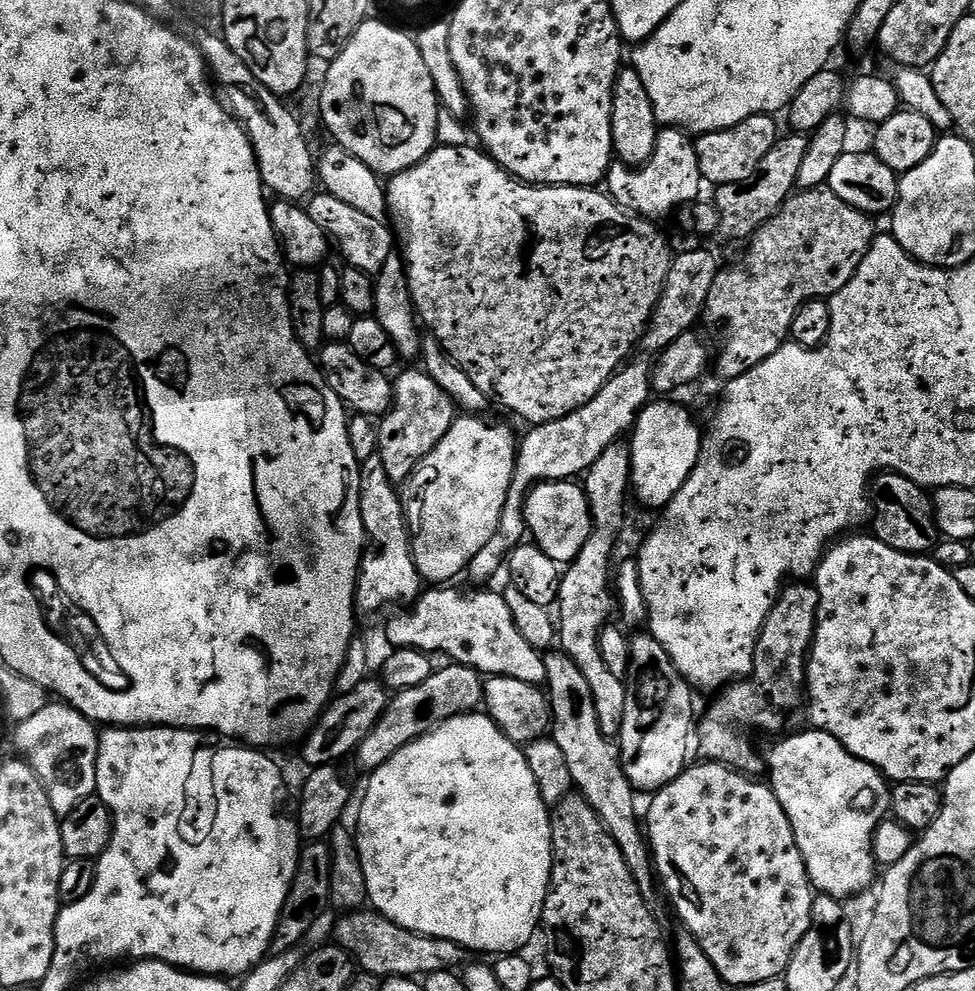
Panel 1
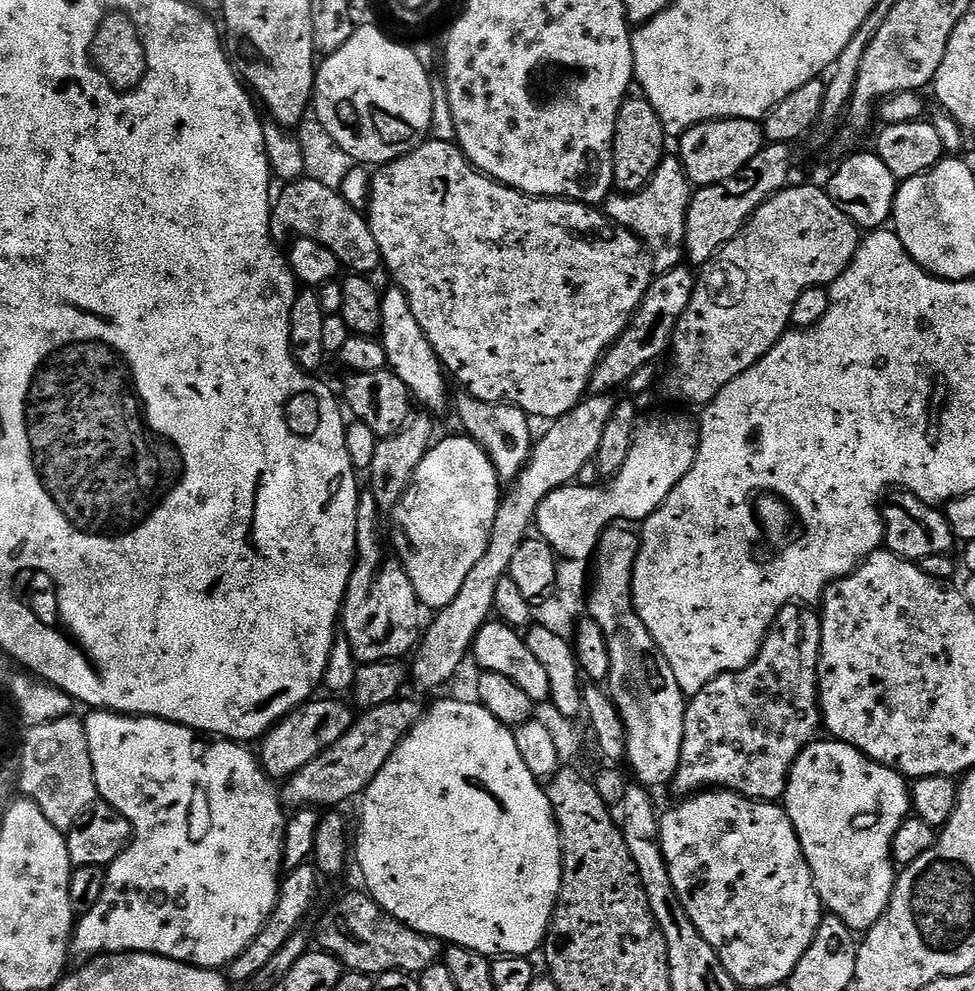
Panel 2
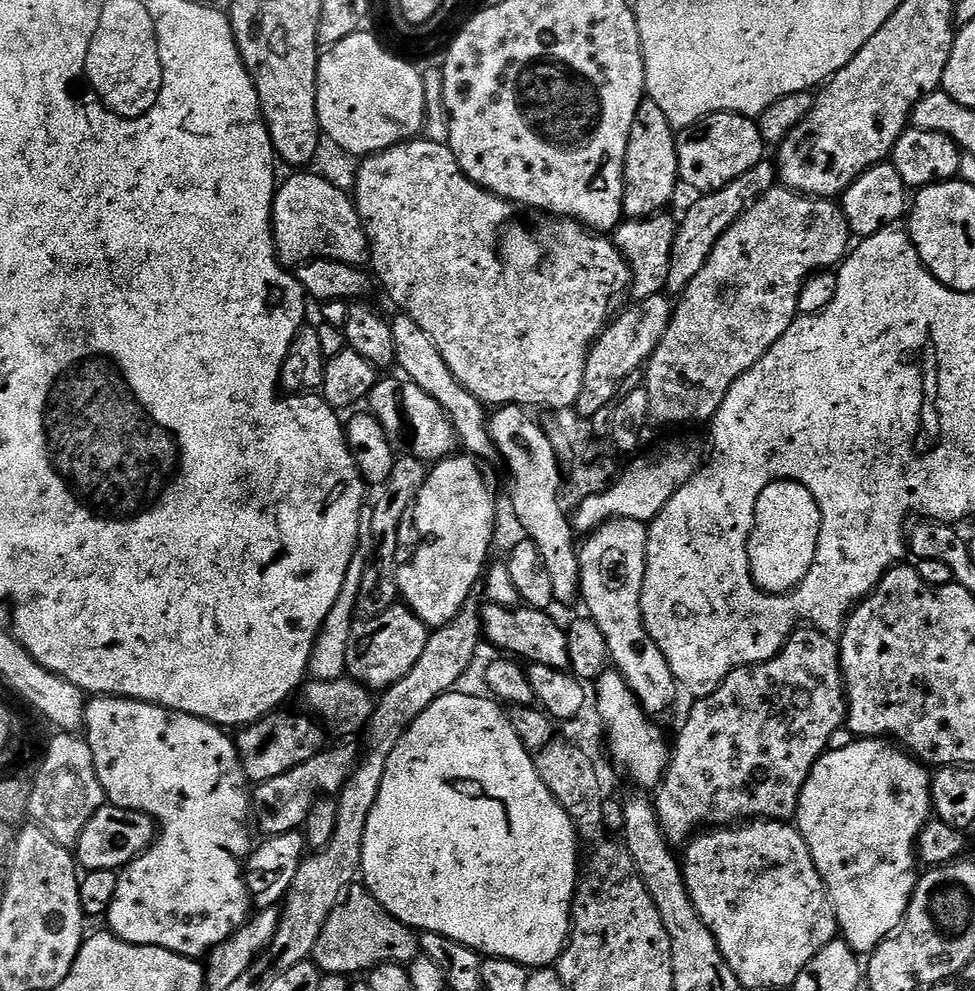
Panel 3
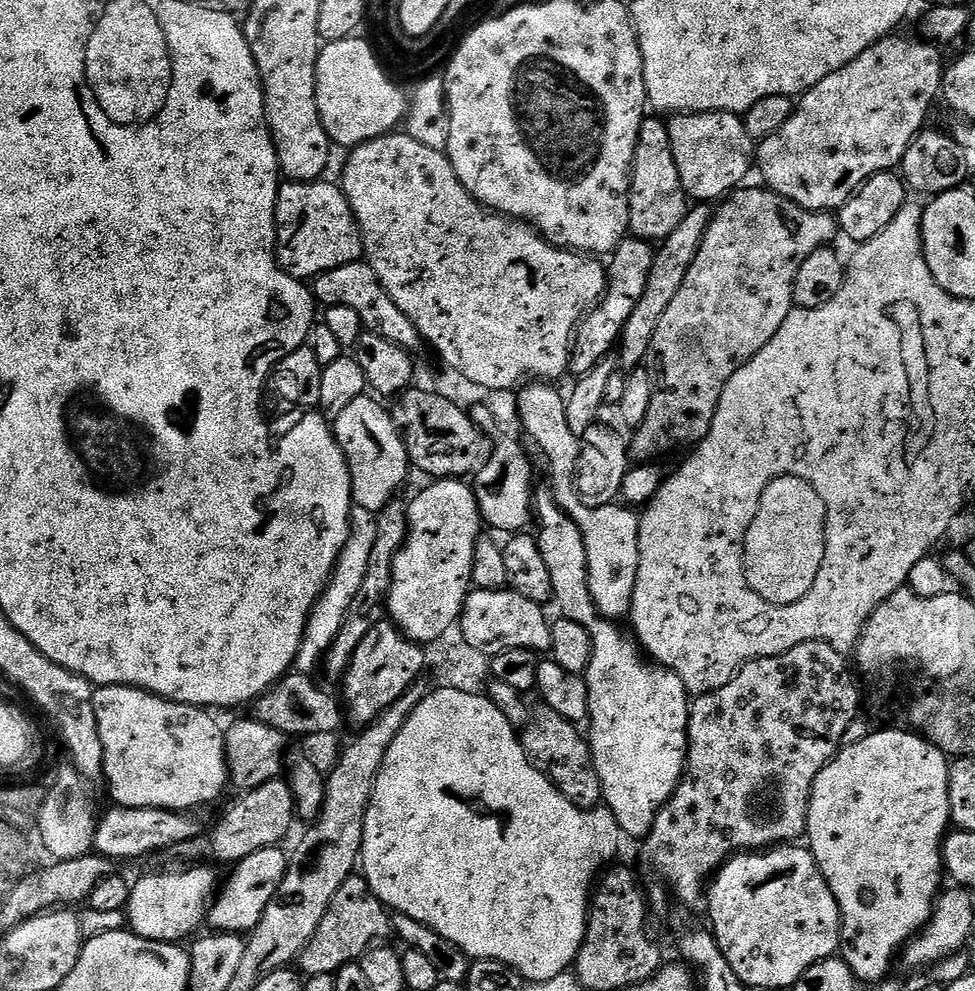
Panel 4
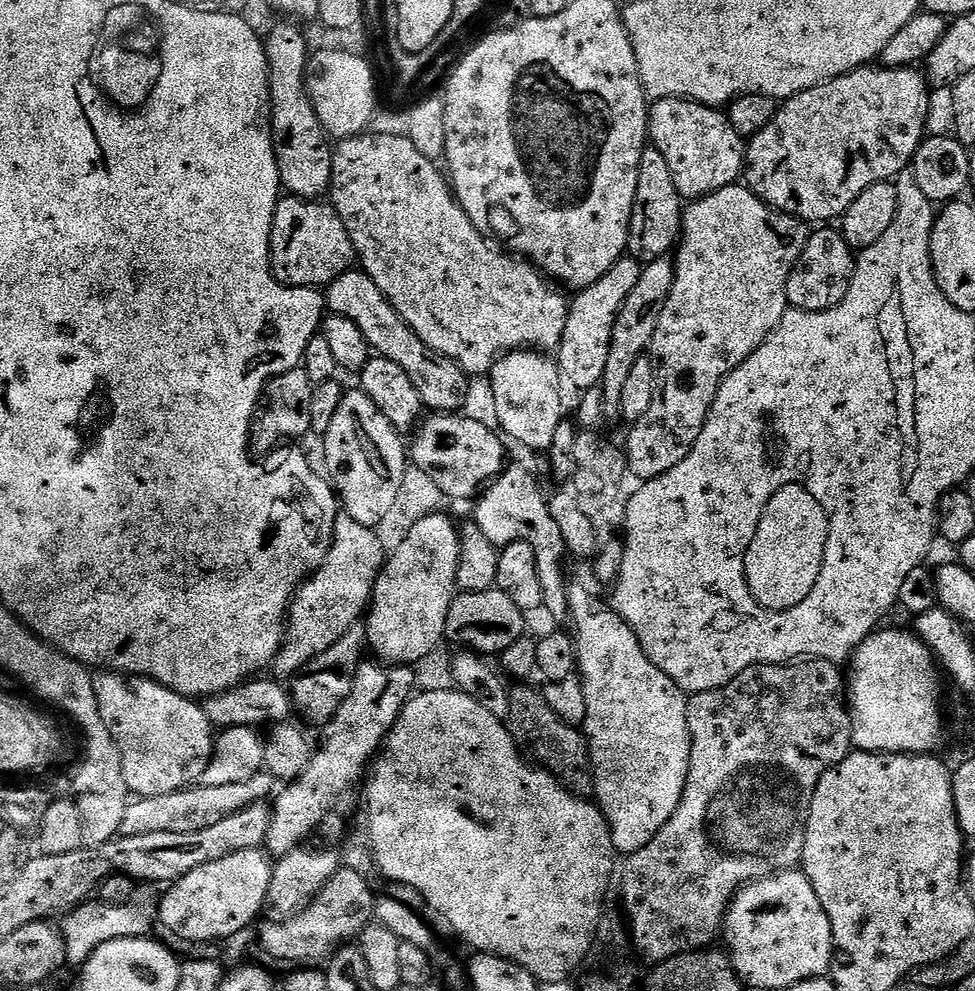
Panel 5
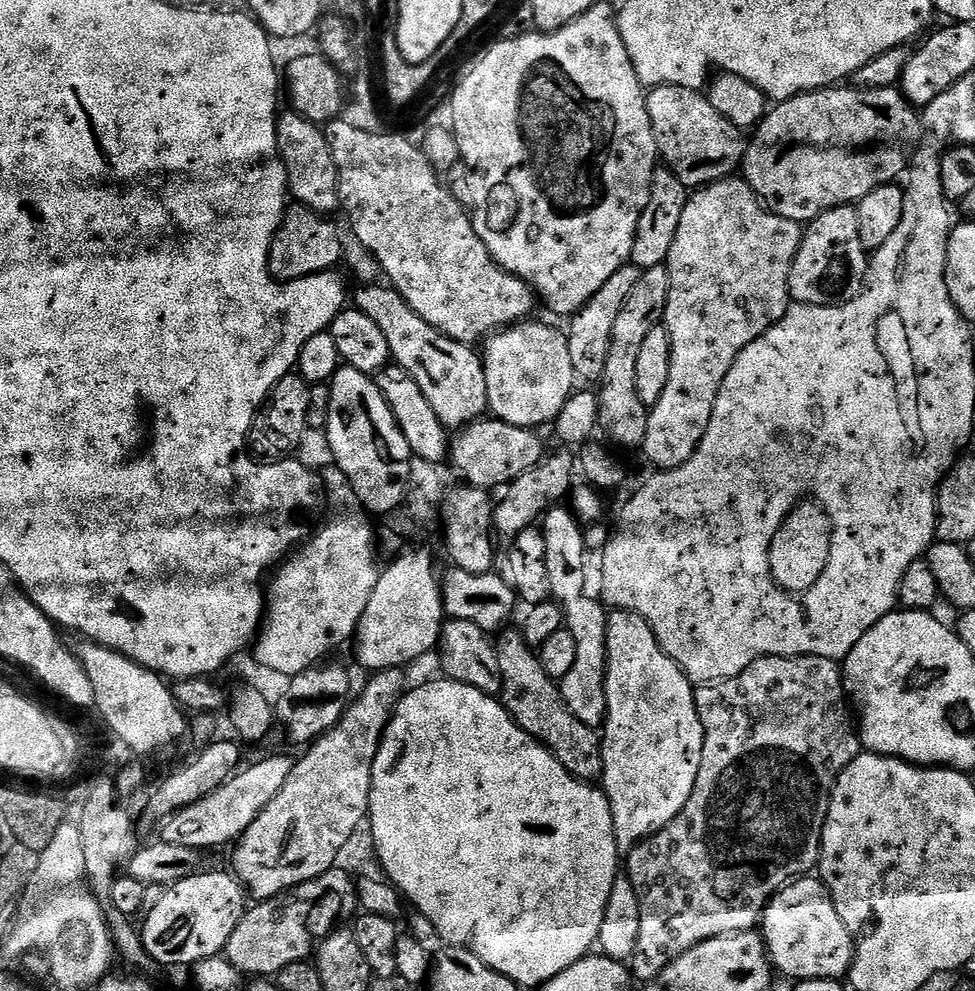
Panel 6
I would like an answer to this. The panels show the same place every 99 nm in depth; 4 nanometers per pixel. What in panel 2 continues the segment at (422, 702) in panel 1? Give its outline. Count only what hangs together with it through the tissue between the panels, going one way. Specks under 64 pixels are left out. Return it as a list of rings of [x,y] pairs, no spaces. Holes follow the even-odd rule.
[[[397,698],[377,708],[361,711],[355,717],[346,734],[330,746],[314,762],[302,766],[293,776],[287,777],[282,784],[282,804],[285,809],[317,808],[332,810],[344,806],[347,800],[363,797],[364,791],[378,778],[378,770],[386,766],[390,754],[412,732],[422,715],[422,707],[416,700]]]

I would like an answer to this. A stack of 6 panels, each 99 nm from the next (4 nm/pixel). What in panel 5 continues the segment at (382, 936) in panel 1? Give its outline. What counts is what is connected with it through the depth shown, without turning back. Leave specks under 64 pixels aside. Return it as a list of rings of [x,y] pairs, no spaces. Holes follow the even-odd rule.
[[[342,866],[333,874],[330,882],[322,886],[316,899],[310,902],[304,912],[283,922],[265,923],[265,928],[260,932],[259,959],[263,967],[283,974],[296,968],[327,965],[339,948],[351,945],[359,938],[366,925],[373,923],[377,897],[372,896],[372,888],[368,882],[368,876]]]

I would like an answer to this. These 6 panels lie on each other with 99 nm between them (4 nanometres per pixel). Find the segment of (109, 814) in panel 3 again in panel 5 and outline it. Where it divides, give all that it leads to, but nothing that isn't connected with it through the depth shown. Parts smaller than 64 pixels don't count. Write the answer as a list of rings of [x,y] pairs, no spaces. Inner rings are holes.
[[[267,772],[254,774],[246,782],[237,782],[231,786],[189,786],[182,792],[166,796],[150,796],[129,803],[126,818],[120,827],[125,837],[154,835],[194,834],[218,826],[224,818],[238,814],[251,804],[267,801],[273,795],[274,781]]]

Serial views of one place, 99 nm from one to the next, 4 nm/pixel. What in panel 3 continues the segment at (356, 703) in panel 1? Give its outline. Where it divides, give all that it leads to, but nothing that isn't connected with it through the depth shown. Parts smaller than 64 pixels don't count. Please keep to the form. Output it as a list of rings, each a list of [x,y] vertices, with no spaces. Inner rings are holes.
[[[292,712],[286,713],[285,716],[280,715],[265,716],[262,720],[241,727],[238,732],[240,737],[235,737],[236,753],[240,755],[244,772],[253,785],[266,782],[270,778],[278,778],[286,774],[286,770],[302,766],[302,762],[314,758],[317,752],[321,751],[322,728],[315,719],[305,718],[303,715],[295,716]]]

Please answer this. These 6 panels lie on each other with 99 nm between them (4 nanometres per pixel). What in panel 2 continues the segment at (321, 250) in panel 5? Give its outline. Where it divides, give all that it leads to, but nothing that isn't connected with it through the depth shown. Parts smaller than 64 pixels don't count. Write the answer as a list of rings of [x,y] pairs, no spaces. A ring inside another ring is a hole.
[[[314,178],[293,180],[287,185],[284,193],[277,195],[272,209],[272,234],[280,236],[310,238],[322,242],[340,259],[345,269],[356,274],[372,274],[381,267],[378,242],[374,242],[372,227],[357,209],[344,200],[339,191],[330,189]],[[291,232],[293,232],[291,234]]]

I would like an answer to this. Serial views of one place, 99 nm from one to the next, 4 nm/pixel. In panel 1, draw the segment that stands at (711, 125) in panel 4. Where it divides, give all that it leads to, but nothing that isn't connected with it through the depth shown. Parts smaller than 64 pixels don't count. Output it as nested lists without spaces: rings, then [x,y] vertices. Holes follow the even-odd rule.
[[[771,115],[751,116],[726,130],[706,132],[695,137],[696,153],[698,154],[698,170],[705,181],[712,186],[722,184],[741,184],[746,182],[758,170],[758,162],[770,154],[776,145],[778,131]]]

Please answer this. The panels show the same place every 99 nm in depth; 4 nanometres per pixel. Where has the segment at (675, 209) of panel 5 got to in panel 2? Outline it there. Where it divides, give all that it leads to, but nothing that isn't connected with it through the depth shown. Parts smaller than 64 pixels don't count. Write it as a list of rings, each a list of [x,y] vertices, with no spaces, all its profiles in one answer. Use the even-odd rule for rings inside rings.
[[[643,94],[629,95],[620,107],[612,143],[612,183],[621,193],[641,192],[654,178],[666,155],[664,123]]]

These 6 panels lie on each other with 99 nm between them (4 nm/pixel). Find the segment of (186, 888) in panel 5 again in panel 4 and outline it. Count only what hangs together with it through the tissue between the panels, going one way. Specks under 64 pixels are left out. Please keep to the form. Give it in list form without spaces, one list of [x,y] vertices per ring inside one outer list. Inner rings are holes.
[[[283,847],[258,850],[258,854],[250,854],[250,858],[241,860],[231,869],[228,881],[223,881],[222,887],[217,891],[206,917],[209,929],[217,932],[234,932],[237,934],[250,934],[262,922],[262,914],[266,914],[266,906],[270,906],[270,898],[282,886],[282,878],[288,869],[289,853]]]

